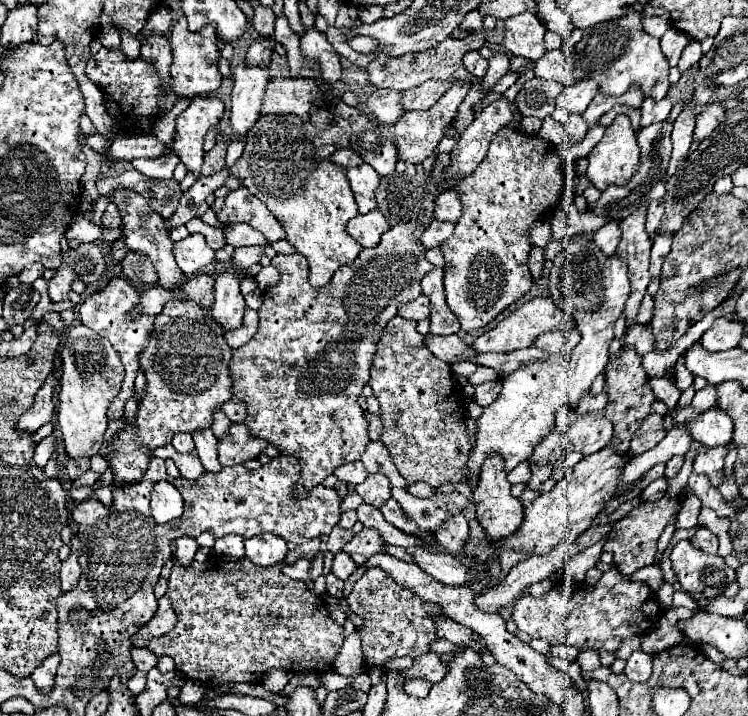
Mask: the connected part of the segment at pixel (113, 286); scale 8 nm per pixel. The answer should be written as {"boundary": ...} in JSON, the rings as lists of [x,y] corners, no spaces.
{"boundary":[[[114,278],[104,290],[88,296],[82,306],[80,306],[80,320],[84,326],[92,328],[94,332],[98,332],[102,338],[106,338],[114,350],[118,352],[124,370],[126,370],[126,380],[122,382],[122,388],[118,392],[118,396],[110,402],[108,408],[108,420],[116,420],[124,414],[124,402],[132,396],[132,388],[134,388],[134,378],[138,372],[138,354],[142,352],[142,348],[146,348],[148,344],[148,336],[152,332],[152,324],[154,324],[154,316],[142,316],[142,318],[128,318],[128,312],[138,304],[138,292],[132,288],[132,284],[128,284],[124,278]]]}

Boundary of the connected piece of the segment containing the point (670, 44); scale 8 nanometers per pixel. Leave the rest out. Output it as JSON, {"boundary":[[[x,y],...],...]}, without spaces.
{"boundary":[[[668,26],[666,34],[662,36],[660,44],[662,44],[662,52],[664,56],[668,58],[670,66],[676,66],[678,64],[678,58],[680,58],[680,52],[684,50],[684,46],[690,42],[690,38],[684,34],[684,32],[678,32],[674,26]]]}

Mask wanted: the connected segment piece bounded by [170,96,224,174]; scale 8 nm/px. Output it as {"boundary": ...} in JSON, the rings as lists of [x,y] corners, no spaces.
{"boundary":[[[196,98],[190,106],[176,118],[176,134],[172,138],[170,148],[176,156],[186,164],[188,170],[200,174],[204,150],[202,140],[210,126],[218,124],[224,112],[224,104],[218,98]]]}

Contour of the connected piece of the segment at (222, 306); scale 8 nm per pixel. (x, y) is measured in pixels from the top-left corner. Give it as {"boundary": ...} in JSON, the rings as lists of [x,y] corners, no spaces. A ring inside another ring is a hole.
{"boundary":[[[234,266],[226,268],[214,278],[214,306],[212,306],[212,318],[220,322],[224,330],[238,328],[242,324],[246,302],[240,292],[240,280],[242,272]]]}

